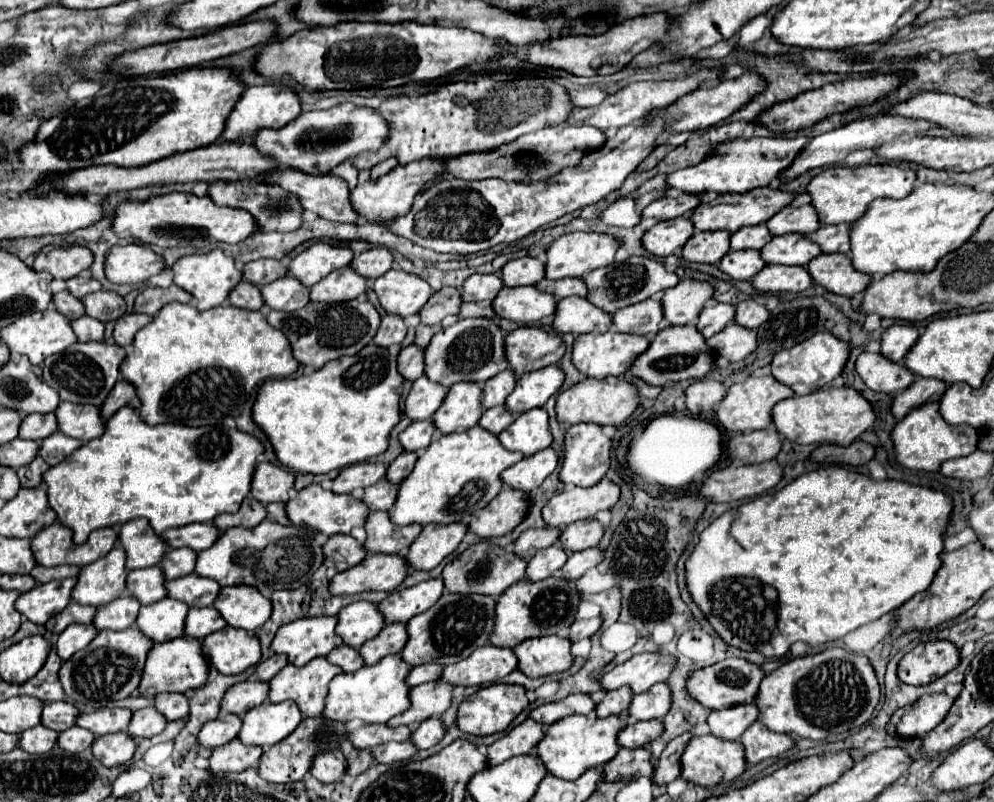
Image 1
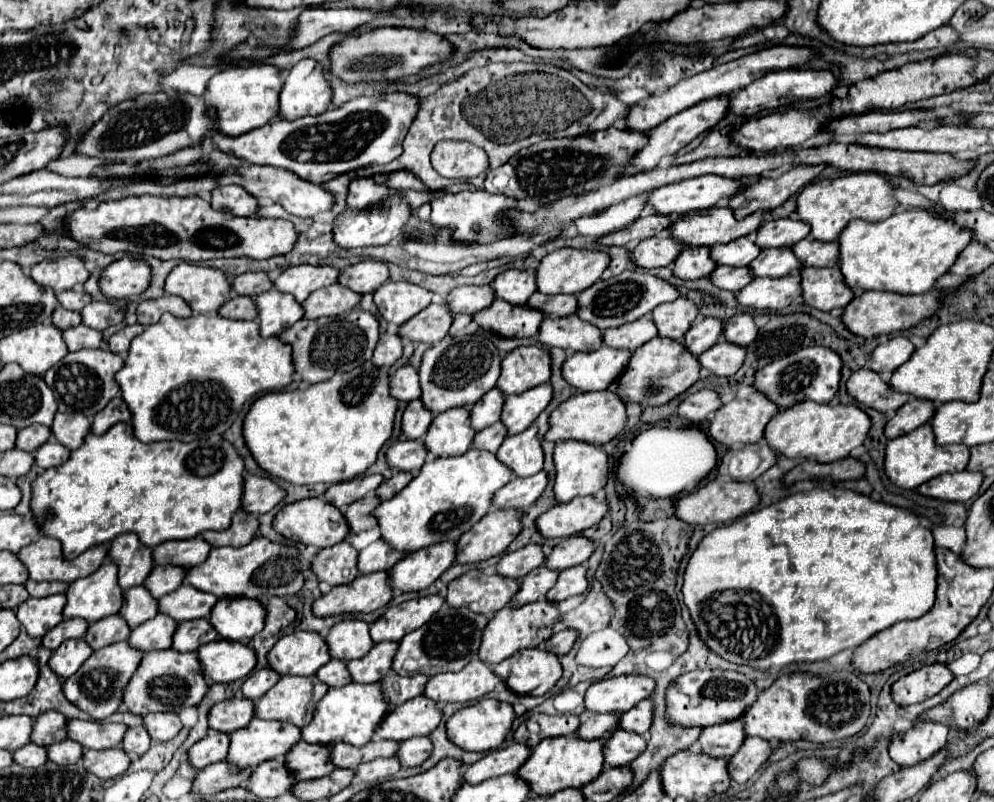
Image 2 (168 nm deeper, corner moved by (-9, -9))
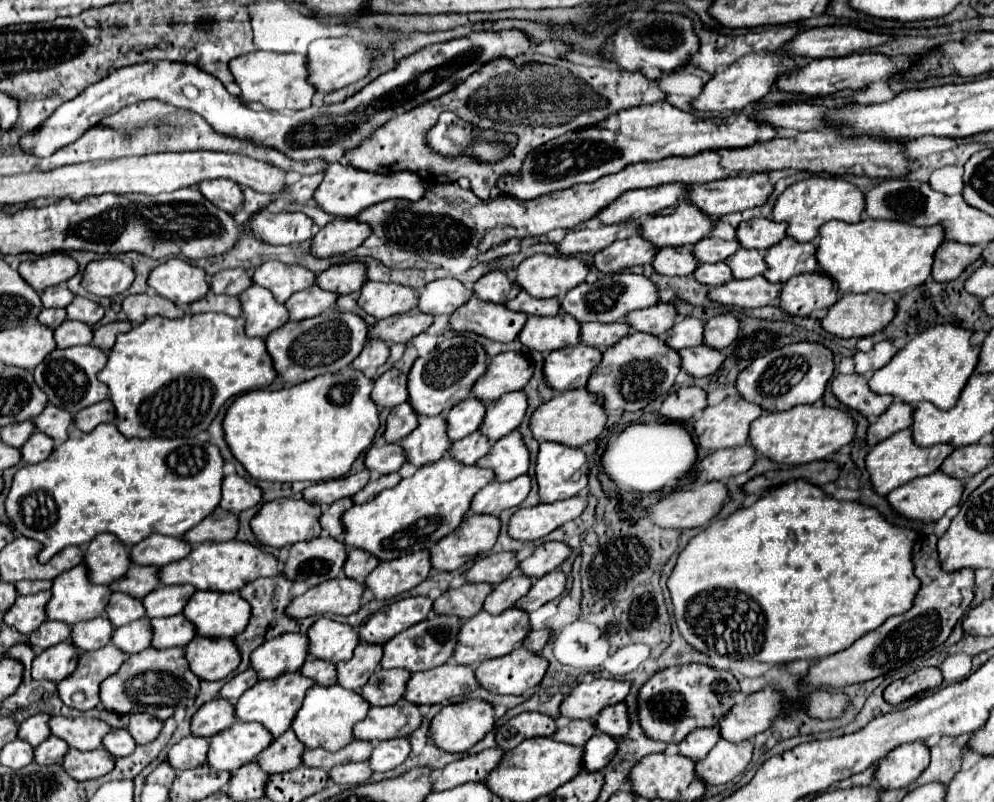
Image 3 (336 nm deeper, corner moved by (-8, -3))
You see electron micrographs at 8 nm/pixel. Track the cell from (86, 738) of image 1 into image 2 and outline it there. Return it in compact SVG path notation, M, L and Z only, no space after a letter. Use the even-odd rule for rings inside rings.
M62 740L62 742L48 746L48 760L58 766L76 764L80 756L82 756L82 746L74 740Z

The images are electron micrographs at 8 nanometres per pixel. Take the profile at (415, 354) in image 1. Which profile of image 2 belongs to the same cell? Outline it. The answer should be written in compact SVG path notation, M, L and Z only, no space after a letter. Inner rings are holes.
M402 366L396 370L394 376L390 376L390 394L398 402L412 402L420 396L418 386L418 370L412 366Z

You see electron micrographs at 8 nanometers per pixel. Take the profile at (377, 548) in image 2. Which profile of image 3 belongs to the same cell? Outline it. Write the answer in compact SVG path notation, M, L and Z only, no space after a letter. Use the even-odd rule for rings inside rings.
M351 548L349 554L347 554L347 562L345 562L345 574L357 582L363 582L371 570L379 564L379 560L373 556L373 554L367 554L367 552L361 552L357 548Z

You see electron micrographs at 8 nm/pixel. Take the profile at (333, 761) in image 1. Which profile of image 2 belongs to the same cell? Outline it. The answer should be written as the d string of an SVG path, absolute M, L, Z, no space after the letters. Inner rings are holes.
M300 740L292 746L290 754L286 754L286 768L292 770L294 780L322 778L334 770L334 764L330 764L328 756L330 750L326 746Z

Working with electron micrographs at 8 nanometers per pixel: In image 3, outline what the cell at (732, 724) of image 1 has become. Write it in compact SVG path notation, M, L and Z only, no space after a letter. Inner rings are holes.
M719 726L697 728L689 736L685 736L685 740L679 744L679 754L687 756L687 758L691 758L695 762L703 760L719 740L721 740Z

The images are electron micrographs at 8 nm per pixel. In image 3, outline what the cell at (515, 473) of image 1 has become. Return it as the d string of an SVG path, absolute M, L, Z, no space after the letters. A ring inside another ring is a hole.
M523 474L509 482L493 480L479 490L471 502L471 512L499 516L503 510L519 506L531 490L531 476Z

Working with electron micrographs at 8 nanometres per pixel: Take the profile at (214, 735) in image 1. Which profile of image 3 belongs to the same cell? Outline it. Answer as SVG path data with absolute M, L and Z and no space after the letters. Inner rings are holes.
M187 736L169 750L169 764L177 770L187 770L195 768L207 762L207 752L209 752L209 738L203 736Z

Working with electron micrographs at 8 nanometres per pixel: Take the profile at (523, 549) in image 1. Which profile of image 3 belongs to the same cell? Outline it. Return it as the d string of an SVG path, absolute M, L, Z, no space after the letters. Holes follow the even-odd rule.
M499 552L485 556L473 564L471 570L467 570L467 580L469 582L489 582L489 584L499 584L507 580L507 576L517 570L519 560L515 552Z

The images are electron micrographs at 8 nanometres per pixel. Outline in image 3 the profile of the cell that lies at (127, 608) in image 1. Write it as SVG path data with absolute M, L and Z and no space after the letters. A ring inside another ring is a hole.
M99 616L99 618L93 618L93 620L73 624L71 642L79 650L87 652L87 650L97 650L97 648L109 644L111 636L113 636L113 624L109 622L109 618Z

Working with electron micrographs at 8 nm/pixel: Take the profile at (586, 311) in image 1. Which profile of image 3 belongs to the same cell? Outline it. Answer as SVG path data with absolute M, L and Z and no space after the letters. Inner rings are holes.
M567 312L557 316L529 316L519 340L529 350L549 354L563 346L575 346L581 342L581 324Z

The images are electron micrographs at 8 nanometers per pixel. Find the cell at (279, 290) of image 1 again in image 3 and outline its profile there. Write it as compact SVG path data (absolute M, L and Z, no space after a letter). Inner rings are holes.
M253 284L241 296L245 332L247 336L267 338L275 328L281 328L289 320L289 310L285 304L279 304L267 288Z

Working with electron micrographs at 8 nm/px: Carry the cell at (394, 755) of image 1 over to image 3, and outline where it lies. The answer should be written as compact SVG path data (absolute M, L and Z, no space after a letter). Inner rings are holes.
M349 762L349 764L341 764L341 766L335 766L329 776L333 782L337 784L351 784L351 786L357 786L357 784L363 784L371 778L373 770L369 766L369 762Z

